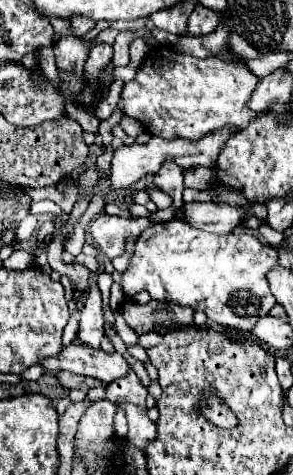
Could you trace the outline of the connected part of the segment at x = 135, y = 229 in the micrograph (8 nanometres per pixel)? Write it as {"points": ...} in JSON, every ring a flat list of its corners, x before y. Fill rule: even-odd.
{"points":[[98,215,90,223,90,235,98,243,102,253,108,255,110,259,114,259,126,251,124,249,126,235,128,233,138,235,142,231,142,227,146,227,146,219,136,221,136,219,116,217,116,215]]}

